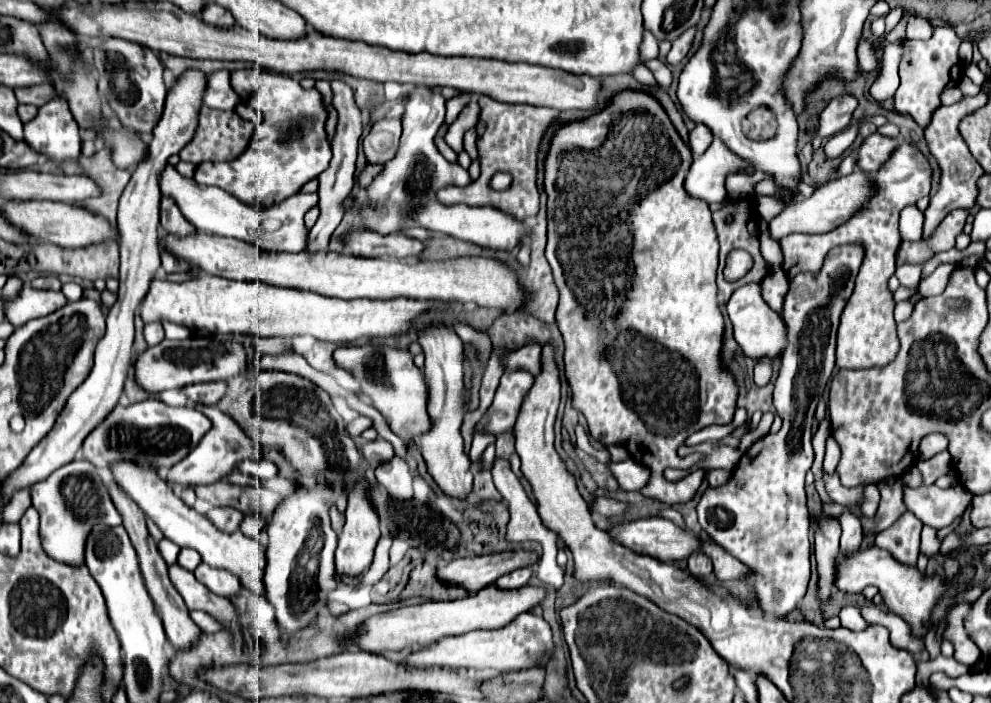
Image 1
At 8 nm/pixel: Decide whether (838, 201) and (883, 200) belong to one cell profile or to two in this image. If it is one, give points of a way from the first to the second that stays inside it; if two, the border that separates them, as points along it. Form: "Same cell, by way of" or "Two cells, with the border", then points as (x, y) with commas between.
Two cells, with the border (795, 234), (827, 233), (842, 225), (843, 222), (849, 221), (850, 217), (862, 209), (862, 207), (865, 207), (875, 195), (875, 187), (870, 175)

